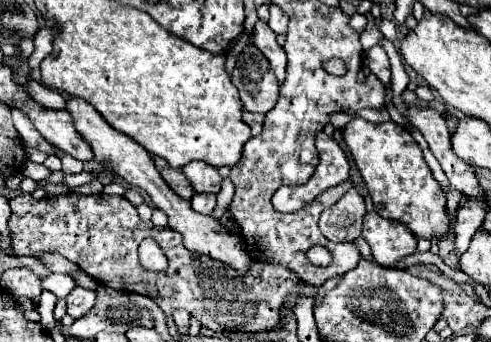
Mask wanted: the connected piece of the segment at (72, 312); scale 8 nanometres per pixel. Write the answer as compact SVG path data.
M77 286L75 290L69 292L69 296L65 300L67 300L67 314L77 320L95 306L95 292Z

